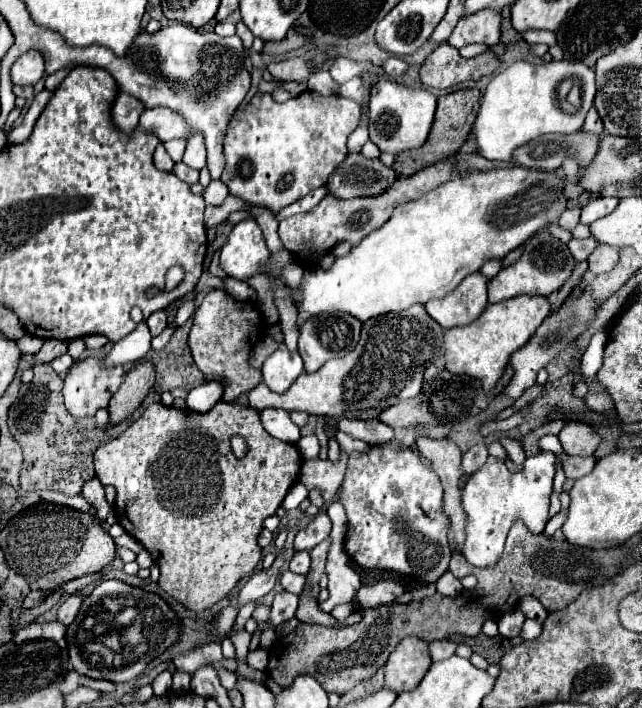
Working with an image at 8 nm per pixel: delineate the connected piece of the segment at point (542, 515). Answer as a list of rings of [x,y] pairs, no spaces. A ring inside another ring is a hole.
[[[542,451],[534,457],[528,457],[524,461],[524,469],[518,473],[510,473],[502,459],[488,457],[484,467],[480,467],[472,477],[468,477],[464,489],[462,489],[462,507],[466,513],[466,543],[462,549],[462,555],[468,559],[468,563],[476,567],[490,567],[494,565],[504,551],[504,541],[514,525],[514,521],[522,521],[530,533],[542,533],[548,523],[548,511],[550,511],[550,493],[552,493],[552,479],[554,479],[554,455],[548,451]]]

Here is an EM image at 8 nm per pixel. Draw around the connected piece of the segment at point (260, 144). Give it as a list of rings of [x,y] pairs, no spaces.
[[[304,91],[286,103],[276,103],[270,93],[254,95],[248,105],[236,111],[228,123],[224,137],[226,167],[220,181],[230,189],[232,195],[244,199],[246,203],[268,207],[274,213],[292,205],[294,201],[306,197],[310,191],[326,185],[332,171],[348,155],[346,139],[360,123],[360,105],[354,99],[340,95],[320,95],[316,91]]]

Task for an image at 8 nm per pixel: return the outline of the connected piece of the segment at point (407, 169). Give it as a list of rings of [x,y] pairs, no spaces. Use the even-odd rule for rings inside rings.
[[[476,87],[474,89],[460,89],[460,91],[454,91],[454,93],[448,93],[448,95],[440,97],[438,99],[438,109],[436,109],[436,115],[434,115],[434,123],[432,123],[432,131],[430,131],[424,147],[398,153],[392,169],[400,177],[410,177],[412,173],[444,159],[446,155],[454,155],[456,151],[460,151],[460,147],[468,139],[468,133],[470,133],[470,129],[476,121],[478,107],[480,107],[480,91]]]

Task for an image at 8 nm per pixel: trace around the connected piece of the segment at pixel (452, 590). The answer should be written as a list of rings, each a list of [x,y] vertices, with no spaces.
[[[448,570],[436,582],[436,589],[442,595],[455,597],[464,590],[460,581]]]

